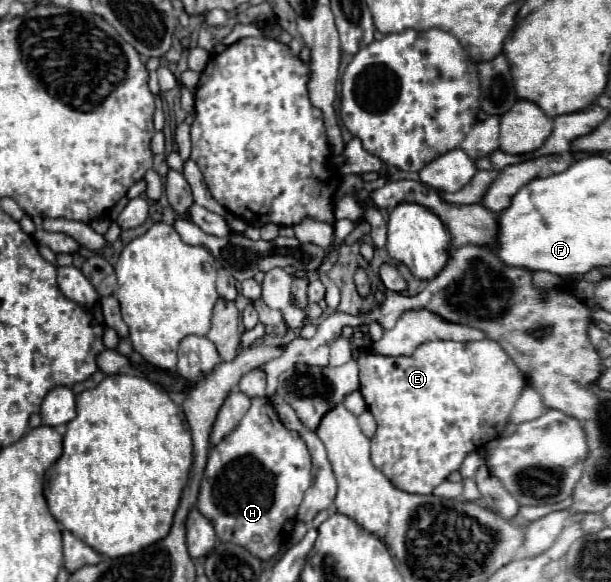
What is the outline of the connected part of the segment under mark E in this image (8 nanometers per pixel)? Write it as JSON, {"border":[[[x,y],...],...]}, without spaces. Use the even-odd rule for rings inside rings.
{"border":[[[436,340],[436,342],[424,342],[416,348],[416,352],[412,356],[374,356],[370,352],[366,352],[360,360],[358,360],[358,366],[360,366],[360,394],[364,396],[366,404],[368,404],[368,410],[372,412],[372,416],[376,418],[378,422],[378,430],[376,434],[372,436],[372,464],[398,488],[398,490],[404,490],[404,492],[410,492],[410,494],[432,494],[432,490],[448,478],[450,472],[454,470],[460,470],[460,464],[464,460],[466,454],[474,452],[476,448],[484,446],[486,442],[498,438],[508,422],[508,416],[514,408],[514,402],[520,398],[522,390],[528,386],[528,380],[526,376],[518,370],[518,366],[514,364],[514,360],[502,350],[502,346],[498,346],[498,342],[494,340],[480,340],[480,342],[446,342],[446,340]]]}

